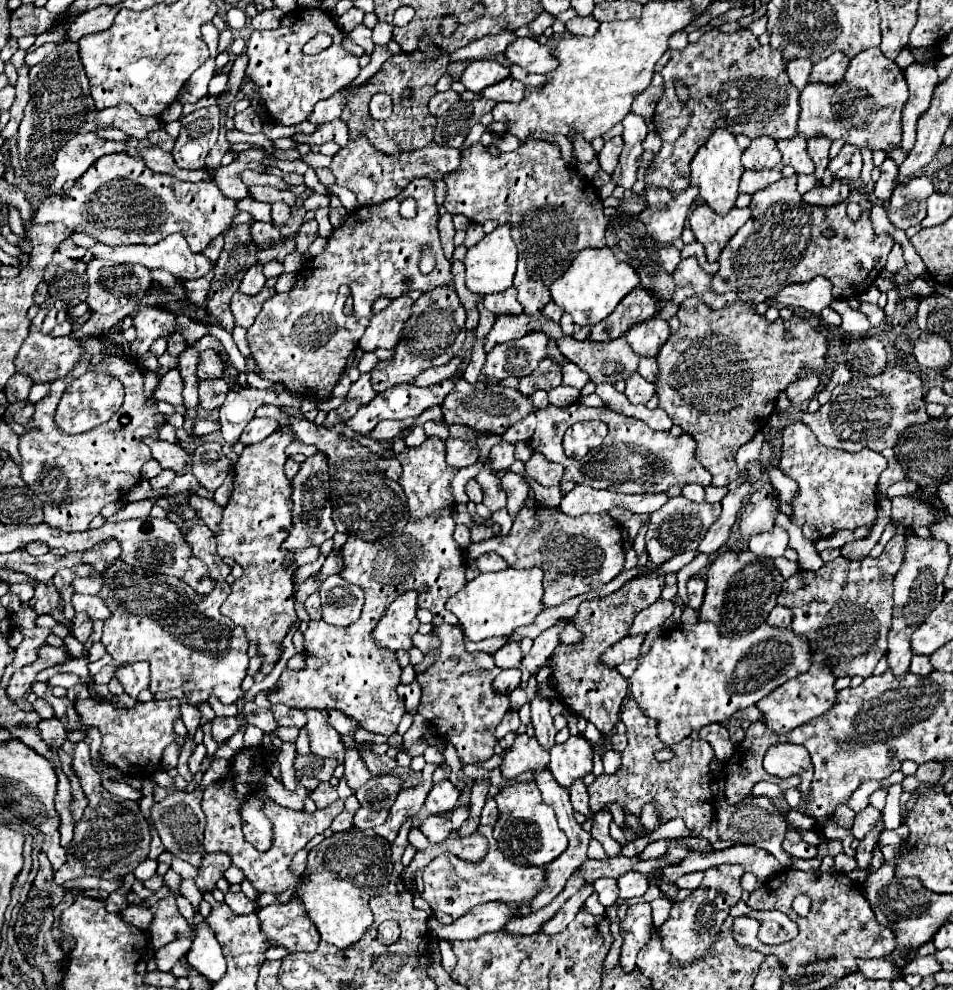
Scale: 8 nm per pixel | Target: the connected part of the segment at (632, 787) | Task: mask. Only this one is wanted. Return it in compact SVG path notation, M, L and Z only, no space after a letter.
M628 699L624 703L624 709L620 713L622 723L626 725L628 733L628 747L622 751L622 765L618 773L614 775L600 775L590 787L590 807L592 811L604 809L610 801L618 803L622 809L640 815L644 803L654 801L658 815L662 817L662 823L682 817L686 821L686 827L698 835L704 827L710 825L714 819L714 797L710 793L710 781L712 773L708 769L708 763L714 759L714 751L704 739L684 739L682 743L674 745L676 757L668 763L660 763L654 759L654 753L662 749L662 741L658 739L656 721L646 717L636 701Z

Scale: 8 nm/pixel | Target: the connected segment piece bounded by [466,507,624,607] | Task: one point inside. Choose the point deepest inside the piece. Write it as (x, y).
(577, 554)

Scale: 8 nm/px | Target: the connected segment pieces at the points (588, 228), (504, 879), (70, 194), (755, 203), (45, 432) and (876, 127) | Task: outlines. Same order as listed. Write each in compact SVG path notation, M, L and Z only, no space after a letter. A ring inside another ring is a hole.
M530 139L516 151L502 153L500 157L492 157L482 143L474 143L462 153L458 171L446 175L444 183L448 187L444 207L450 215L466 215L470 221L480 225L488 219L494 219L512 227L512 239L518 247L518 271L514 277L514 287L518 289L518 303L528 315L538 317L542 313L544 305L552 299L550 285L562 273L566 273L566 269L582 249L606 245L604 231L608 219L602 213L602 199L598 197L590 181L584 181L580 173L576 173L564 163L560 147L554 143Z
M492 825L478 827L478 833L482 833L490 841L488 857L480 865L466 863L452 853L442 853L426 865L424 877L422 877L424 891L420 891L420 895L432 907L432 911L442 911L442 913L450 915L452 919L460 919L464 913L468 913L478 903L500 901L512 909L514 917L524 917L524 915L532 913L530 905L532 905L532 899L536 897L536 893L540 893L544 889L546 869L530 867L530 865L524 867L524 865L506 861L496 845L496 839L492 837L492 829L494 829Z
M112 153L100 157L70 189L62 189L50 195L34 213L34 223L64 223L66 227L86 233L104 245L152 245L168 237L170 233L182 233L194 253L202 253L218 235L226 233L232 219L238 215L236 201L224 197L214 181L184 183L172 175L152 173L142 157L130 157L128 153Z
M796 177L780 179L756 191L750 203L754 217L724 247L718 259L720 271L712 279L712 289L716 293L736 291L742 301L762 303L790 283L804 283L822 275L832 283L834 299L860 297L884 269L894 239L886 233L874 235L870 221L872 203L864 191L854 189L848 203L832 207L808 205L796 189ZM850 201L858 201L864 207L862 219L856 223L846 215L846 205ZM828 227L836 231L832 239L822 235Z
M86 335L80 341L84 341L84 353L72 369L72 373L50 383L48 395L36 403L34 415L30 423L26 425L26 433L20 435L20 457L22 457L22 479L26 485L42 499L44 503L44 521L60 531L72 533L72 531L84 531L88 529L90 521L100 513L100 509L108 503L120 501L130 487L134 487L142 475L142 465L152 459L150 449L144 445L144 437L152 437L159 440L158 428L166 423L165 416L156 408L154 393L144 395L144 369L138 367L132 359L122 359L114 353L106 352L106 339ZM94 355L103 355L103 361L98 367L92 367L88 361ZM90 369L102 369L102 372L118 378L125 388L124 403L122 409L104 425L98 425L96 429L90 429L88 433L72 435L60 433L60 429L54 423L54 411L56 405L68 385L68 379L80 377ZM128 415L132 421L130 425L120 425L120 417Z
M868 49L856 55L850 61L846 71L844 83L854 89L844 89L842 95L834 97L834 89L838 85L806 85L800 93L800 119L798 119L798 133L802 137L826 135L828 139L844 139L856 147L870 147L890 151L902 139L902 107L908 99L908 87L904 79L903 70L890 59L886 59L880 49Z

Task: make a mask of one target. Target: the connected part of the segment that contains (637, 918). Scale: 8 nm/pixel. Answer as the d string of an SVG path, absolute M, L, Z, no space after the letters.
M648 903L630 905L626 919L620 921L620 935L624 939L620 953L620 967L626 973L632 973L636 969L636 955L650 941L650 931L652 931L650 905Z

